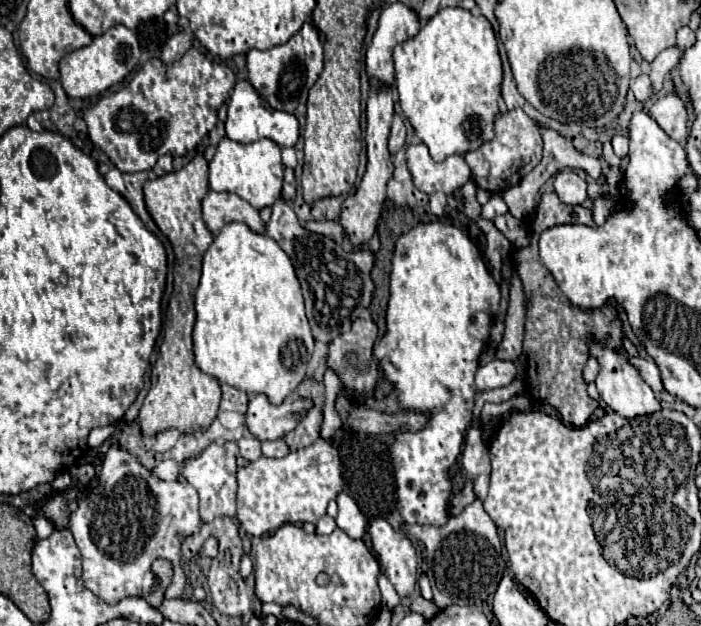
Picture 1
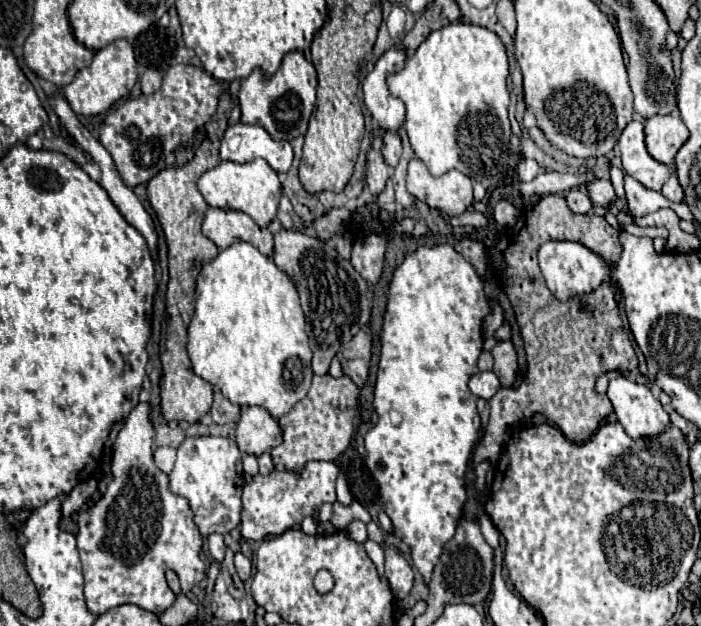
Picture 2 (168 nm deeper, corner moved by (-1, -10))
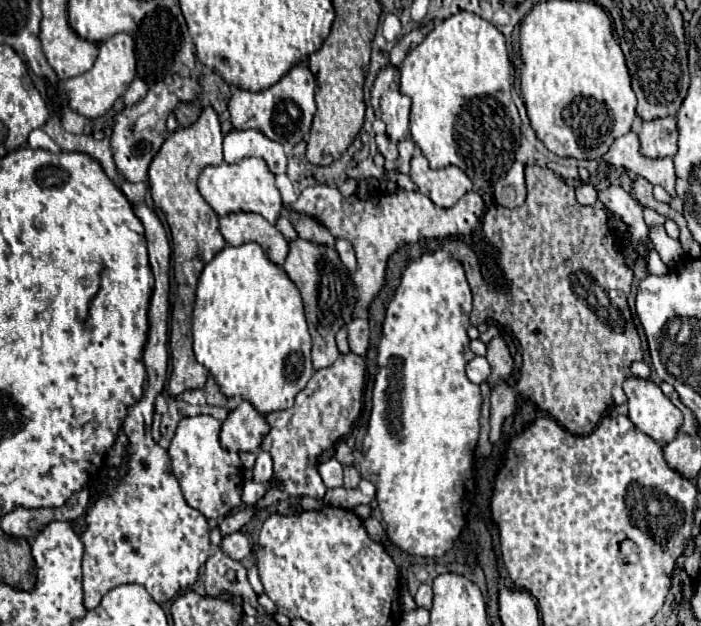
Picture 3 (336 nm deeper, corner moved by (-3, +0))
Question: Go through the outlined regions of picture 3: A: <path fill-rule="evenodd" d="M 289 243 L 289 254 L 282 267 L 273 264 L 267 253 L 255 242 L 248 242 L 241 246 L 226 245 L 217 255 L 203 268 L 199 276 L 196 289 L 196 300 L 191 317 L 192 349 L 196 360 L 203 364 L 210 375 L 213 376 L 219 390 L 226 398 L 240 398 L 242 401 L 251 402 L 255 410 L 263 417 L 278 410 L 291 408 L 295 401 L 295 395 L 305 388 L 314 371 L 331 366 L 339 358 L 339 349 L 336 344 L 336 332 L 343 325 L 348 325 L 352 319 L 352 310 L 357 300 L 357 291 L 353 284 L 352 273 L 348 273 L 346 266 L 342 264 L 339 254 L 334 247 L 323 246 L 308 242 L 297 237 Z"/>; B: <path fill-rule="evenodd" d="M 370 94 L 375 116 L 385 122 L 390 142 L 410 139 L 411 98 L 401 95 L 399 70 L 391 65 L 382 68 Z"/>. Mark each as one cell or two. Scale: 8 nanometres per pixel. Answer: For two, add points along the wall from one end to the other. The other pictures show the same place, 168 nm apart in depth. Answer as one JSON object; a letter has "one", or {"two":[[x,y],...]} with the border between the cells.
{"A":{"two":[[282,267],[284,273],[300,295],[305,321],[311,337],[311,363],[314,370]]},"B":"one"}

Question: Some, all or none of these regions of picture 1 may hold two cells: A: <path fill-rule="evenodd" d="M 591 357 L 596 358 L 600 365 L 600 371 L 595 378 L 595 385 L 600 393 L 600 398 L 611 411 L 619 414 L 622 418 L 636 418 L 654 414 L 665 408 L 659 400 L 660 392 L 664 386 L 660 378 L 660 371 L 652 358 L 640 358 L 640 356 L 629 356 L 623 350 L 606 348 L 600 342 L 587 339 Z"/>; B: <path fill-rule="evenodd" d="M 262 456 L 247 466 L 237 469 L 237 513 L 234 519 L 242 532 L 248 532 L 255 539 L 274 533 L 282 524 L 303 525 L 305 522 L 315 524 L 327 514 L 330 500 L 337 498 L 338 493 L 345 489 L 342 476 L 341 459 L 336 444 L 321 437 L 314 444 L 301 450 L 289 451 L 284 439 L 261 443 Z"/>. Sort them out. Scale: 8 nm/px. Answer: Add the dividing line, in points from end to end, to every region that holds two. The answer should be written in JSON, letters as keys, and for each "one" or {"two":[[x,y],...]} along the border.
{"A":{"two":[[626,354],[627,361],[657,395]]},"B":{"two":[[289,452],[282,457],[262,455]]}}

